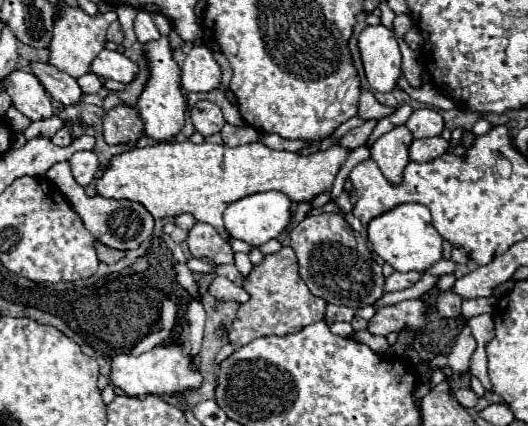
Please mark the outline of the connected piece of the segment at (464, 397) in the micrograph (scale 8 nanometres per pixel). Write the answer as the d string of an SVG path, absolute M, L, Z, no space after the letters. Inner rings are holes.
M452 390L454 398L464 406L464 408L474 408L476 406L476 394L472 390Z

